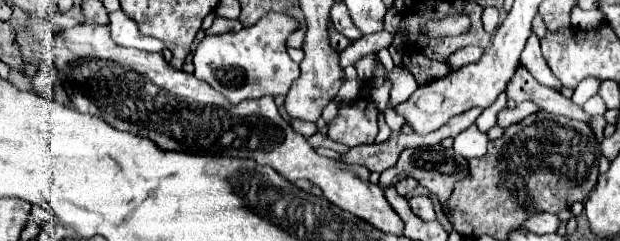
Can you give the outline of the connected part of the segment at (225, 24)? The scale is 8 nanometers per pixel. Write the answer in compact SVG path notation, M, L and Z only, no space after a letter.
M216 16L214 24L206 30L206 34L224 34L224 32L232 32L232 30L240 30L242 24L240 20L230 20L230 18L222 18L222 16Z

